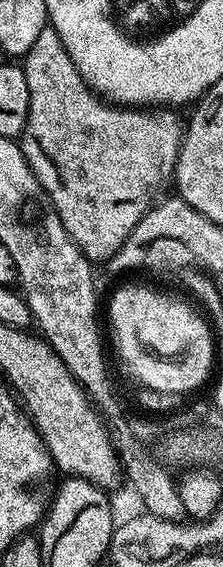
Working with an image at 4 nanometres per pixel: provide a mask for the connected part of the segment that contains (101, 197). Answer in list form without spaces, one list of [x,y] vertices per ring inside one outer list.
[[[46,26],[34,45],[22,56],[26,73],[26,89],[30,89],[30,109],[24,131],[18,142],[34,177],[42,189],[51,195],[52,204],[78,249],[93,265],[107,264],[122,249],[130,233],[138,225],[150,206],[148,187],[160,183],[160,170],[171,168],[180,154],[182,123],[176,120],[172,109],[121,109],[109,105],[91,87],[84,84],[83,77],[74,69],[62,37],[58,37],[52,26]]]

